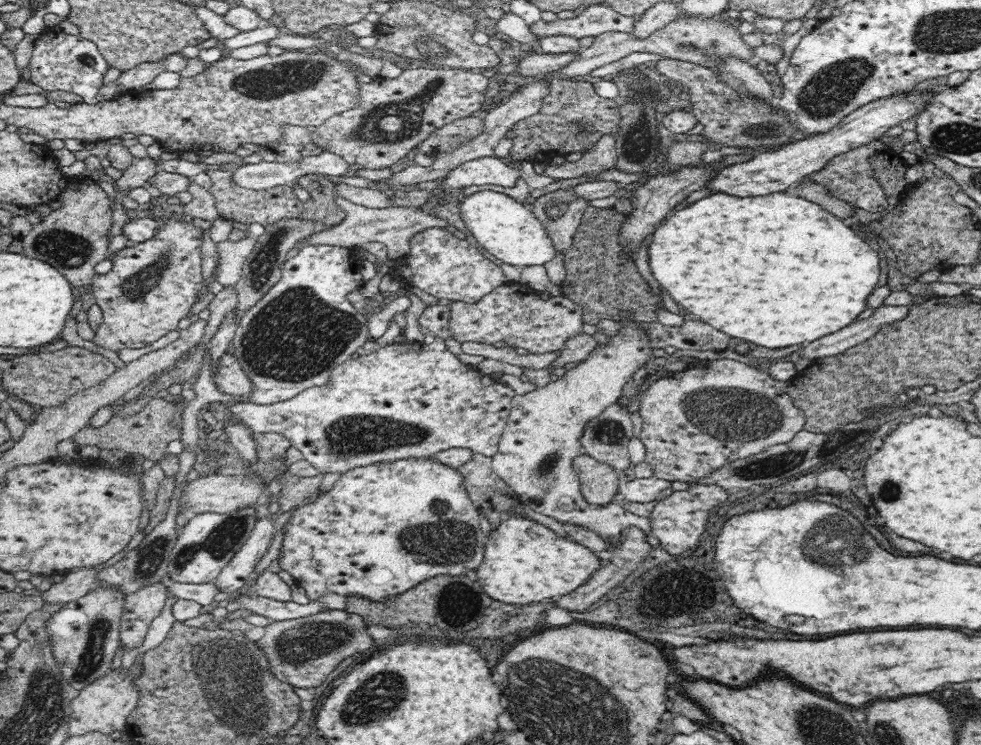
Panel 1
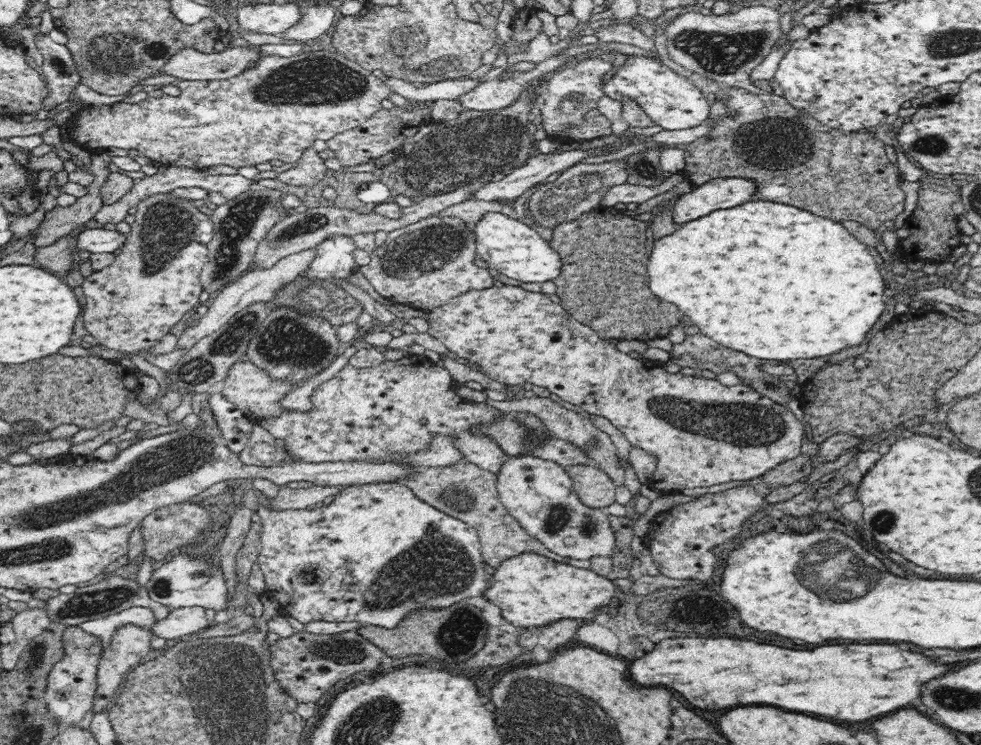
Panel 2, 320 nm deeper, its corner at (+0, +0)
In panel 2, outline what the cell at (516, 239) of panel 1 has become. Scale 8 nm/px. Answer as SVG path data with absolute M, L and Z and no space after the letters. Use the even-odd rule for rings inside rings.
M487 212L482 220L476 223L474 235L476 235L477 258L488 262L492 269L495 268L508 278L524 283L542 284L554 281L561 272L565 271L560 255L550 246L549 241L542 238L534 227L528 227L515 217Z

